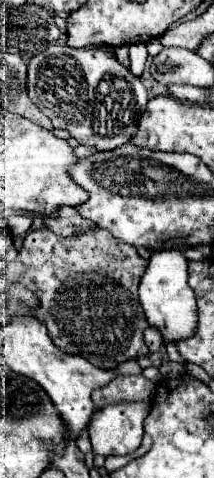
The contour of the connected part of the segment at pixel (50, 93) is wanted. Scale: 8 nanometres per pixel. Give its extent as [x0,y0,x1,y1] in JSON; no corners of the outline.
[28,45,148,151]

